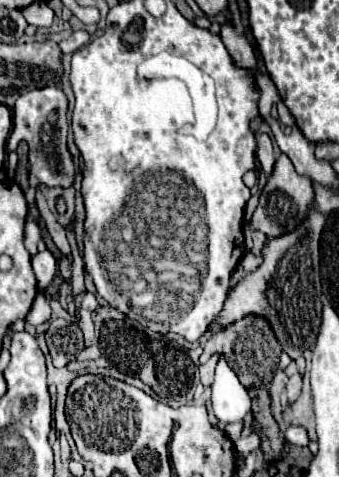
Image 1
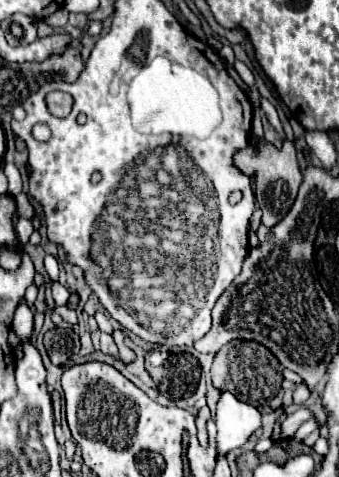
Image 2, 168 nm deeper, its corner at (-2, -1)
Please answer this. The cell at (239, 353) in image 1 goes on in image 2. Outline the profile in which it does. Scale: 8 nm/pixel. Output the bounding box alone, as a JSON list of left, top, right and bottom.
[212,341,282,407]

